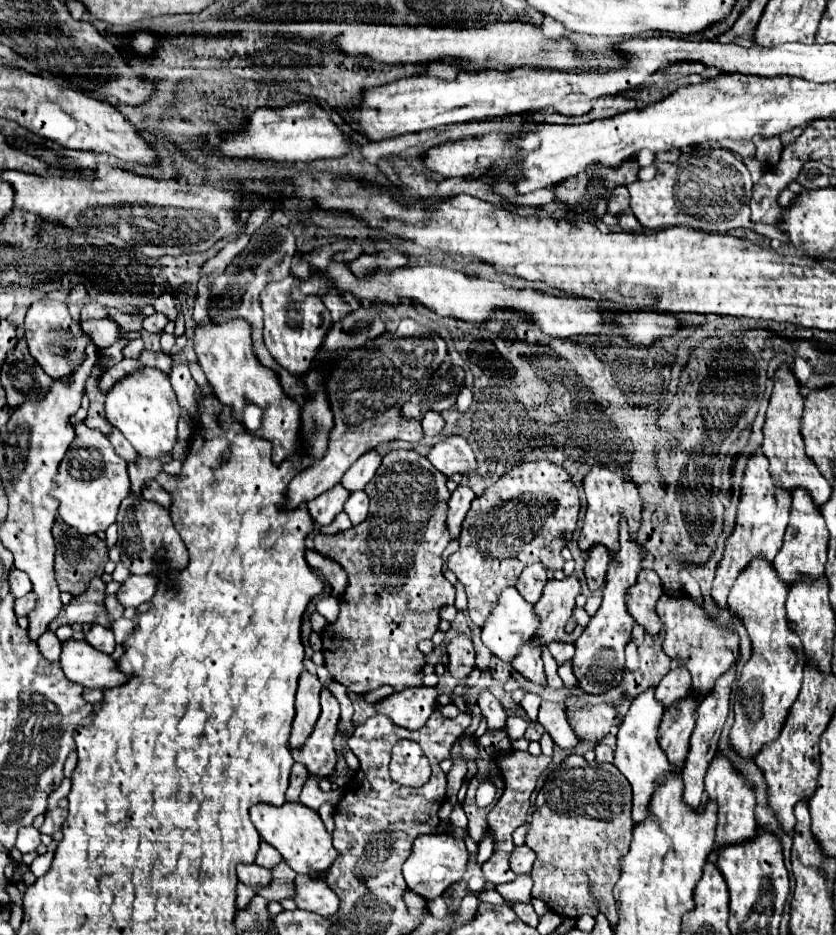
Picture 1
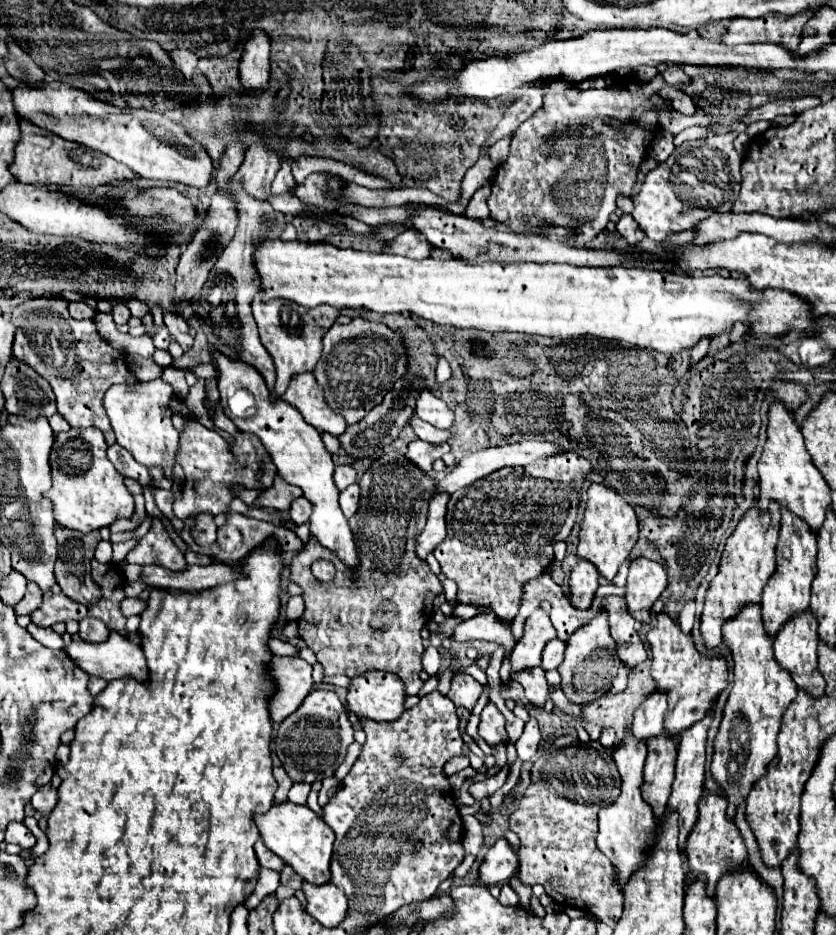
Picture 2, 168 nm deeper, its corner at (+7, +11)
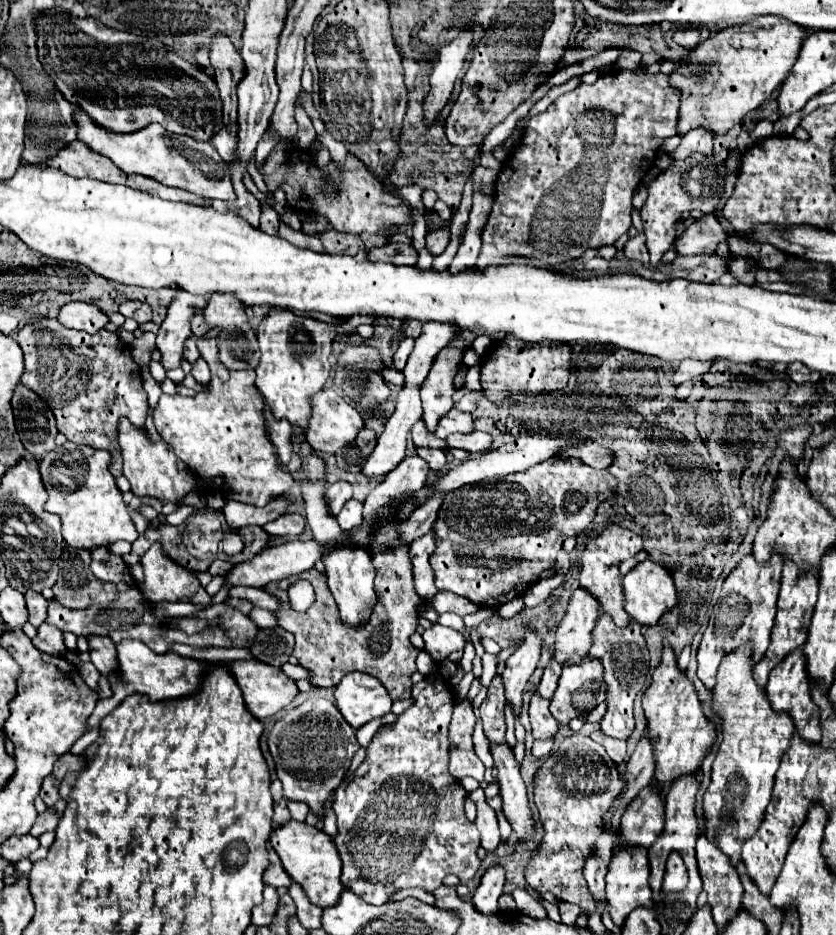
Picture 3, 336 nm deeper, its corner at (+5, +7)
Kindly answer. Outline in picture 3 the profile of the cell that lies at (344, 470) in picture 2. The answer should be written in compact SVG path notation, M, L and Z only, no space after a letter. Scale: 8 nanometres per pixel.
M334 482L328 490L326 490L326 504L330 504L330 514L338 514L342 510L342 506L352 498L352 486L348 482Z

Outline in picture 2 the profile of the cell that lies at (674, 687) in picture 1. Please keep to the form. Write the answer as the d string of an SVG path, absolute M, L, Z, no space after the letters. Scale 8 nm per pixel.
M654 690L652 694L648 694L642 706L634 712L634 724L632 724L634 736L638 740L644 740L662 734L666 710L668 710L668 698L664 690Z

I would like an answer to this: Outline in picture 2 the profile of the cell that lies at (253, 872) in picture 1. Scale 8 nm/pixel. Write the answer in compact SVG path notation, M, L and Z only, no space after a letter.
M260 868L260 870L258 870L258 878L256 878L256 882L254 882L254 890L252 890L252 894L246 898L248 910L256 908L264 896L276 892L276 888L278 888L278 878L280 878L280 874L278 874L276 870L270 870L270 868Z

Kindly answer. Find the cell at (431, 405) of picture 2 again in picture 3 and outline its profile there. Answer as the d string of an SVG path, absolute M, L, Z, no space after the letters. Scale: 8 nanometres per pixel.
M450 410L438 424L436 436L438 438L446 438L450 434L470 434L474 430L474 422L472 422L472 414L468 412L460 412L460 410Z

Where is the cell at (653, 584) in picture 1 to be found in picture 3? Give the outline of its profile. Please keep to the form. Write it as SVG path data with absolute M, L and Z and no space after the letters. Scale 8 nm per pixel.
M644 560L632 572L628 572L624 576L622 588L624 588L624 610L638 624L654 626L660 620L660 616L668 612L670 608L674 608L678 602L678 594L676 594L676 586L674 586L670 570L652 560Z

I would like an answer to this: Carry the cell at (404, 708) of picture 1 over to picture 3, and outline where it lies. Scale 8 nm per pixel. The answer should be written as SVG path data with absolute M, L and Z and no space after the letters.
M360 672L346 674L338 682L338 686L334 688L334 700L336 700L336 708L340 710L340 714L346 718L346 722L354 730L360 728L360 726L364 726L372 718L380 718L380 716L388 714L390 712L390 706L392 706L392 698L386 692L386 688L376 678L372 678L368 674L360 674Z

